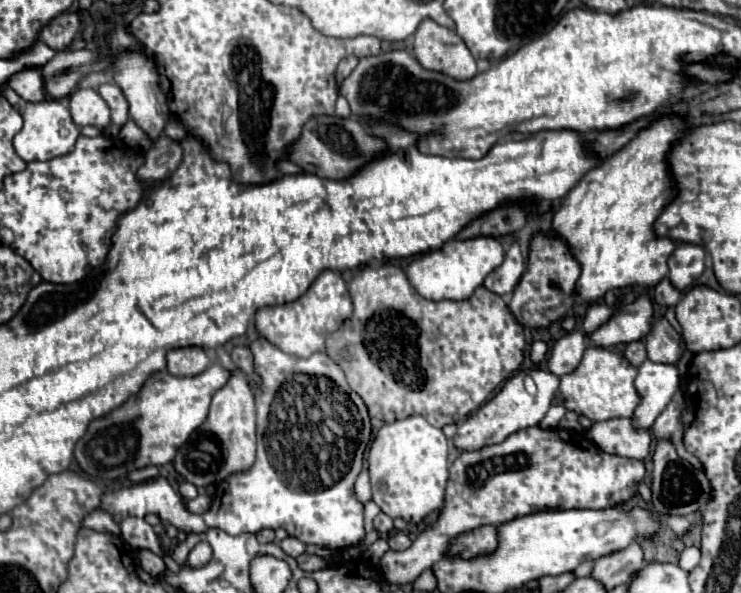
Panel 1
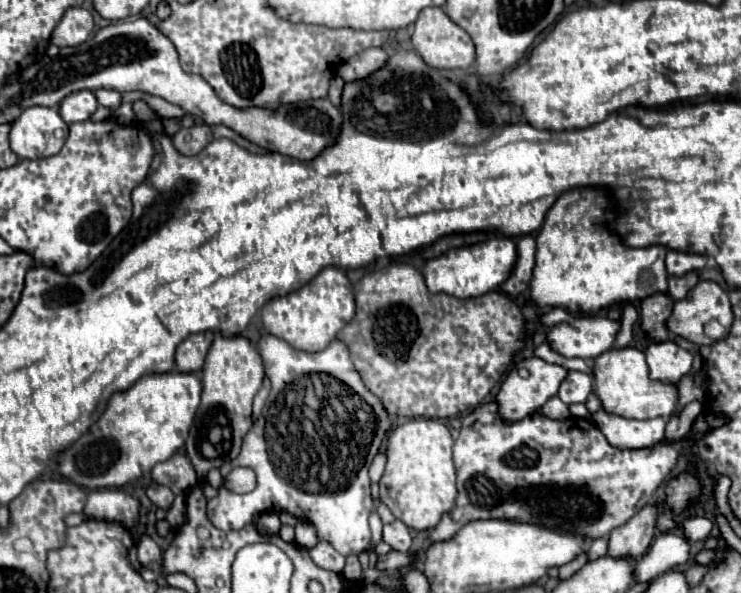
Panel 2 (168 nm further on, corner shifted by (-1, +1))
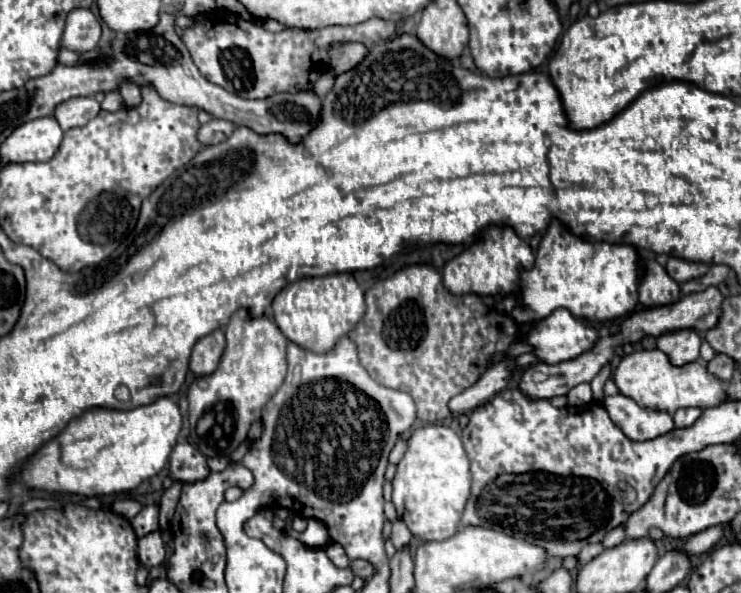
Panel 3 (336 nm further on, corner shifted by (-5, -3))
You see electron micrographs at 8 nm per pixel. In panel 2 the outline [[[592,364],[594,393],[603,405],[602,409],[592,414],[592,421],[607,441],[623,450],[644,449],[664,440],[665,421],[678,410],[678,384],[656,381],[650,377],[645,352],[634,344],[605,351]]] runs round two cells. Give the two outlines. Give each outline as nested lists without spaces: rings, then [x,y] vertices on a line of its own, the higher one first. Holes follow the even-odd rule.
[[[634,344],[624,348],[612,348],[592,361],[594,367],[594,393],[599,397],[607,413],[639,420],[663,417],[668,420],[678,410],[678,384],[656,381],[650,377],[645,352]]]
[[[603,408],[592,414],[592,421],[611,445],[622,450],[658,445],[665,438],[664,428],[667,426],[663,417],[639,420],[607,413]]]

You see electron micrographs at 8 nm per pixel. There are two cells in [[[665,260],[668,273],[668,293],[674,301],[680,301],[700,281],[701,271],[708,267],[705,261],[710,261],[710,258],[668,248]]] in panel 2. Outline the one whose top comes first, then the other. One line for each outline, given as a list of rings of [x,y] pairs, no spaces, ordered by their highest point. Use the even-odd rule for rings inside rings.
[[[668,248],[666,250],[666,268],[668,276],[682,276],[689,272],[701,272],[708,267],[708,256],[694,253],[682,253]]]
[[[689,272],[682,276],[668,276],[668,293],[674,301],[684,299],[701,279],[701,272]]]

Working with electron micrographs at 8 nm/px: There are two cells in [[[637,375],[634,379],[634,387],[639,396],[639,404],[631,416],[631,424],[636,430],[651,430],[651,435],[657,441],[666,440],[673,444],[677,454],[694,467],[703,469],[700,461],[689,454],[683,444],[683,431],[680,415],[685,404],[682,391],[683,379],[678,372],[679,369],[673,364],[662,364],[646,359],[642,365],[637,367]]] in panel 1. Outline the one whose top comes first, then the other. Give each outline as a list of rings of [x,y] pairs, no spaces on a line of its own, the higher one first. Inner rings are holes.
[[[646,359],[637,370],[634,387],[639,404],[631,416],[631,424],[636,430],[651,430],[672,395],[682,388],[683,379],[676,365],[656,363],[650,359]]]
[[[682,388],[678,389],[676,393],[672,395],[670,403],[662,411],[662,414],[656,418],[654,425],[651,427],[651,435],[657,441],[666,440],[673,444],[677,454],[694,467],[703,469],[700,461],[697,458],[689,454],[683,444],[683,431],[680,422],[680,415],[685,404],[685,398]]]

